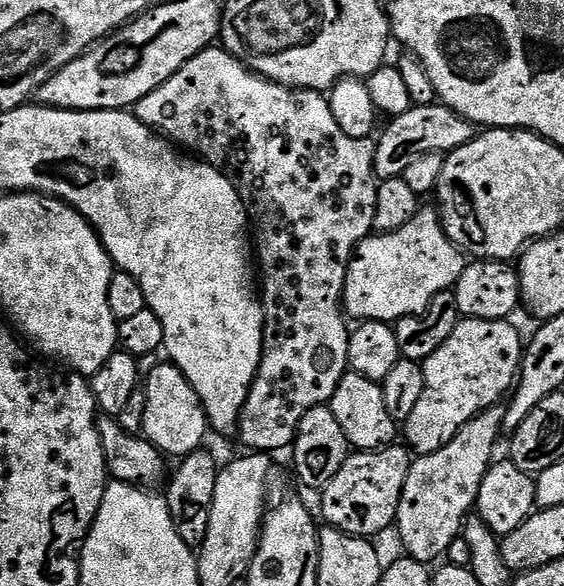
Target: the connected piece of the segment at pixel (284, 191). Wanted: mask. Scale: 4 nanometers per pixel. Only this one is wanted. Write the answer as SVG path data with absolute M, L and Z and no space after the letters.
M211 47L200 51L200 55L196 55L188 63L184 63L184 67L180 67L180 71L176 71L176 75L172 75L172 79L168 79L168 83L164 83L156 91L152 91L148 95L144 95L144 99L140 99L136 104L132 106L132 112L138 120L142 121L146 125L150 126L155 131L161 131L175 146L181 147L183 150L189 151L191 154L197 155L206 164L218 169L223 173L227 179L232 183L232 187L240 195L242 204L248 214L249 224L252 226L252 237L254 233L254 245L258 248L258 257L256 253L256 261L262 264L262 277L260 273L260 300L262 303L262 310L264 311L264 335L262 336L262 362L258 368L258 374L254 376L254 382L250 388L250 394L246 397L246 402L242 408L242 414L238 420L238 431L236 434L237 440L242 440L247 445L247 450L257 451L259 453L265 453L267 455L274 455L277 449L289 450L294 444L294 436L296 431L300 427L300 419L304 419L304 415L308 415L308 411L312 411L312 407L317 405L324 405L330 402L332 395L336 391L336 387L340 383L340 379L348 372L348 366L350 360L348 359L348 343L350 342L351 330L346 329L348 324L348 318L342 308L342 296L344 295L344 283L346 282L346 276L348 275L348 267L350 266L350 260L354 257L354 253L358 250L358 245L365 237L371 236L374 229L374 216L376 215L376 195L378 194L378 186L380 184L377 175L374 173L374 146L375 142L370 137L364 139L352 139L352 135L344 135L344 131L340 131L340 126L336 124L336 119L332 119L332 111L330 110L329 100L321 92L312 89L290 89L287 85L277 85L275 81L269 81L267 77L262 77L258 73L253 73L246 65L241 65L232 56L231 53L227 53L225 49L221 47Z

